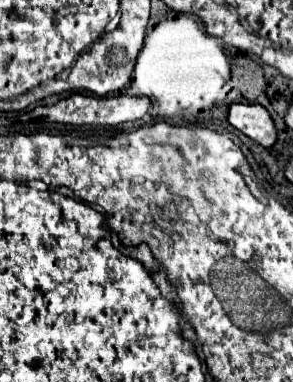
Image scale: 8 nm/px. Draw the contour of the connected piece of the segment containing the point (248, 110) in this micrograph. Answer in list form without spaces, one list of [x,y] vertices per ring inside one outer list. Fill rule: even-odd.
[[[232,103],[228,109],[228,123],[262,147],[272,147],[276,143],[276,127],[262,105]]]

